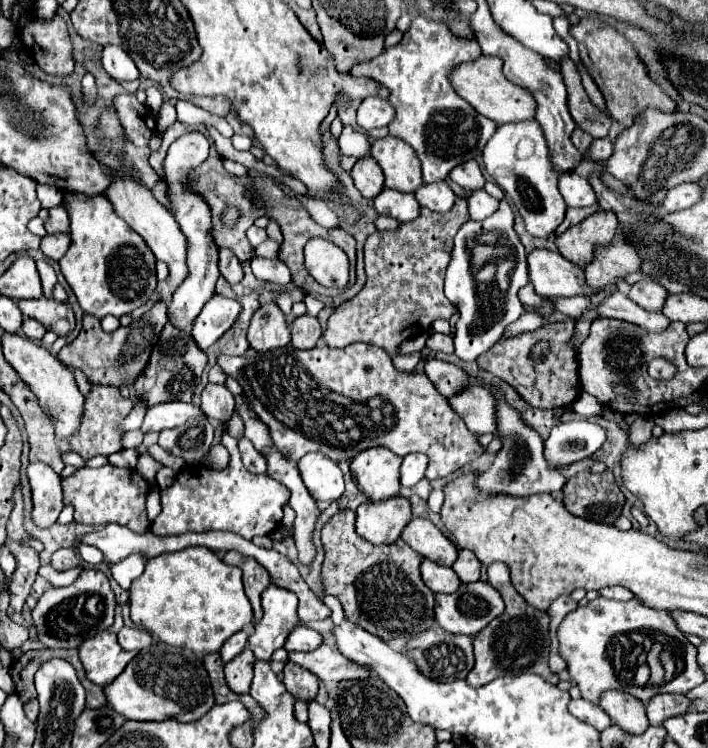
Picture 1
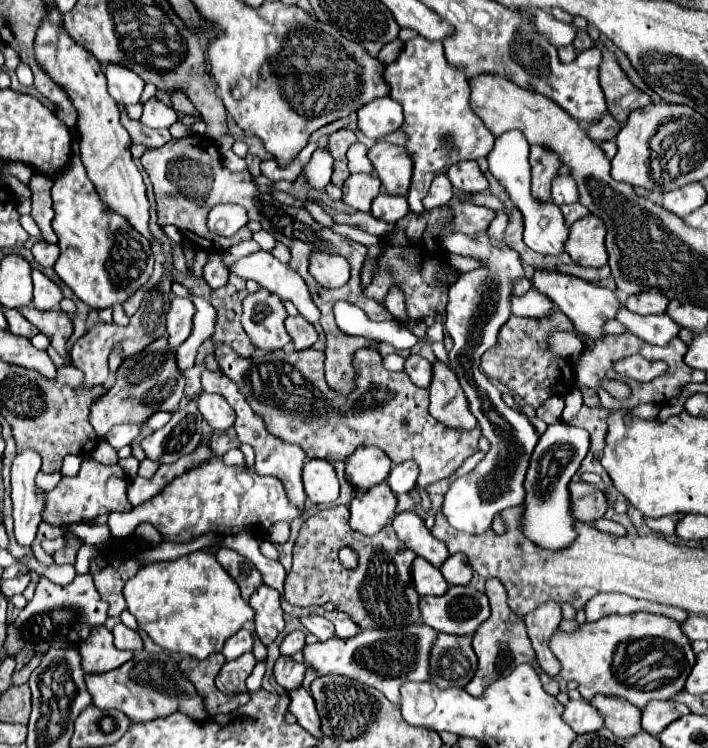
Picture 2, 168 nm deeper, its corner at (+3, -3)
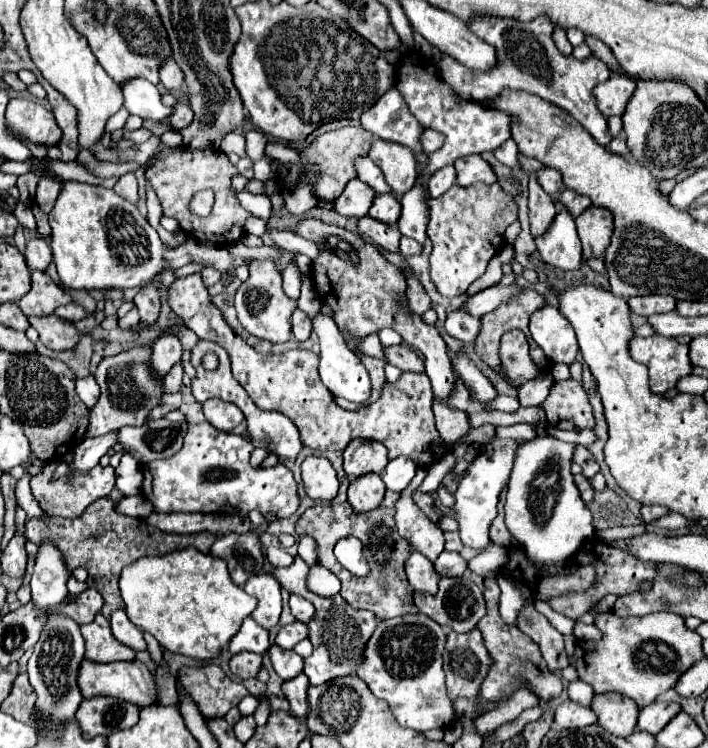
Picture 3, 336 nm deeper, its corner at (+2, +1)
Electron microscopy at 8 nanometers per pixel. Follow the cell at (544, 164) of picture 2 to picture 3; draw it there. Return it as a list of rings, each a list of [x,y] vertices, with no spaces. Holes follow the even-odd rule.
[[[531,174],[531,180],[529,180],[529,222],[531,222],[533,238],[543,236],[549,230],[555,216],[557,216],[557,208],[553,206],[553,198],[549,194],[545,194],[545,190],[541,190],[541,186],[537,184],[537,180]]]

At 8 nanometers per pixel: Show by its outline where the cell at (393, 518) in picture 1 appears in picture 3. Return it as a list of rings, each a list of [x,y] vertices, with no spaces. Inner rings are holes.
[[[375,472],[363,474],[349,484],[349,504],[355,512],[369,512],[379,508],[385,494],[385,484]]]

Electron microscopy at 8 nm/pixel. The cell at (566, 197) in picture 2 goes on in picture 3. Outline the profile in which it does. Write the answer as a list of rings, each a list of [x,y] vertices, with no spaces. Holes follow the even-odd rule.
[[[541,168],[535,172],[537,176],[537,182],[541,184],[541,188],[549,194],[549,196],[557,196],[561,190],[563,190],[563,182],[561,182],[561,176],[557,174],[557,170],[553,168]]]

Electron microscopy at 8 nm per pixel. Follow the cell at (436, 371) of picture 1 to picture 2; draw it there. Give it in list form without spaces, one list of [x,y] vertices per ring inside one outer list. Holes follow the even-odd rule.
[[[410,354],[406,364],[404,364],[404,370],[408,372],[410,380],[416,386],[420,386],[420,388],[430,386],[430,382],[432,382],[432,364],[426,358],[422,358],[418,354]]]

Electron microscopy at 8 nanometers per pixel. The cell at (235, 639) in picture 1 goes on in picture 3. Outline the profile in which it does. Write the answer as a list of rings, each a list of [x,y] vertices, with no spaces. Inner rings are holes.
[[[245,618],[241,630],[233,636],[229,650],[231,654],[237,652],[255,652],[255,654],[263,654],[269,648],[269,632],[259,626],[253,618]]]

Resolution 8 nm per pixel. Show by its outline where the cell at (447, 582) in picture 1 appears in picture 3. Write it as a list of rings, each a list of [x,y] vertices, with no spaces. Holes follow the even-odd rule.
[[[411,552],[411,556],[405,562],[405,572],[413,590],[425,594],[437,594],[439,574],[433,570],[433,564],[423,554]]]

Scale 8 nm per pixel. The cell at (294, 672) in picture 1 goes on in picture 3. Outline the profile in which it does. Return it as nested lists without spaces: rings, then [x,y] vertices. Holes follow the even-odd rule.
[[[273,644],[267,650],[271,664],[275,668],[275,672],[283,678],[283,680],[291,680],[293,676],[303,672],[303,658],[299,654],[295,654],[293,650],[283,650],[277,644]]]

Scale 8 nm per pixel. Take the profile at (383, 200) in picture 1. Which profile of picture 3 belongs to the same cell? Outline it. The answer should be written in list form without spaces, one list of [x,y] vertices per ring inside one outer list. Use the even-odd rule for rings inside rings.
[[[383,194],[383,196],[375,196],[373,200],[373,206],[369,210],[369,216],[379,220],[379,222],[385,222],[385,224],[397,224],[397,218],[401,214],[399,210],[399,202],[395,200],[393,194]]]

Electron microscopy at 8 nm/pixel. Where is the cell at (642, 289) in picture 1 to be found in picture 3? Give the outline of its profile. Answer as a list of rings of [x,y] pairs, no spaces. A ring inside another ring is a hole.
[[[651,294],[651,296],[635,296],[629,298],[629,308],[631,312],[639,314],[639,316],[653,316],[653,314],[663,314],[663,312],[671,312],[675,310],[677,300],[673,296],[659,296],[659,294]]]

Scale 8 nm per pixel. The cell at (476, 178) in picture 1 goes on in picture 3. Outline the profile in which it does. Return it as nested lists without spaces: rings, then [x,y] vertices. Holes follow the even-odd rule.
[[[469,156],[469,158],[459,158],[455,162],[457,170],[457,184],[459,186],[471,186],[475,182],[483,184],[493,184],[497,180],[493,168],[481,158],[481,156]]]

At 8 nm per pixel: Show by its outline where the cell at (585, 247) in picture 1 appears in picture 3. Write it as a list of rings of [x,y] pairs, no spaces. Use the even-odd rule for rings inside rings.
[[[589,206],[577,220],[579,240],[583,244],[583,260],[603,256],[613,234],[613,214],[607,208]]]

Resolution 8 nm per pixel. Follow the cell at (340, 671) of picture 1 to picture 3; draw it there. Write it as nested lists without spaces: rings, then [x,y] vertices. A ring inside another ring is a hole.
[[[409,614],[379,622],[369,646],[365,648],[365,662],[357,676],[369,690],[389,702],[393,716],[405,728],[423,732],[433,728],[449,728],[455,722],[453,702],[445,690],[443,650],[447,634],[425,614]]]

